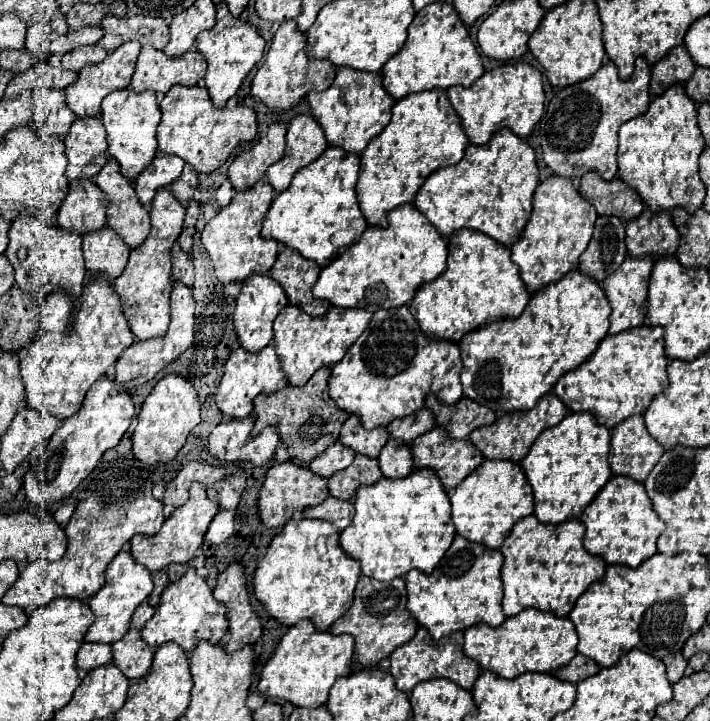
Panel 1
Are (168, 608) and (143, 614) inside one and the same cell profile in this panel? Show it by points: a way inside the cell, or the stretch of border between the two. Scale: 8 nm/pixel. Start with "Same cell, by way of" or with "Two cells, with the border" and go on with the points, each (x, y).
Two cells, with the border (155, 649), (150, 648), (150, 645), (142, 638), (141, 633), (146, 622), (156, 613), (156, 607)

